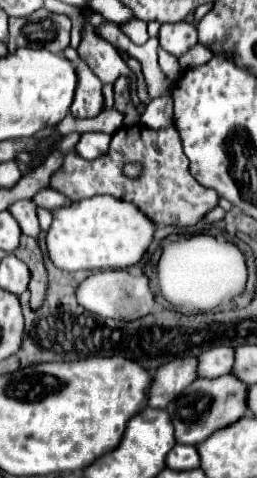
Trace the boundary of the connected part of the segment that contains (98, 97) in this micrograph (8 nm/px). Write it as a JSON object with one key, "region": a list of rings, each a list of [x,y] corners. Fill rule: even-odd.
{"region":[[[80,61],[76,67],[78,75],[78,89],[74,103],[70,107],[74,117],[96,117],[102,111],[104,97],[102,97],[102,81],[88,69],[86,61]]]}

